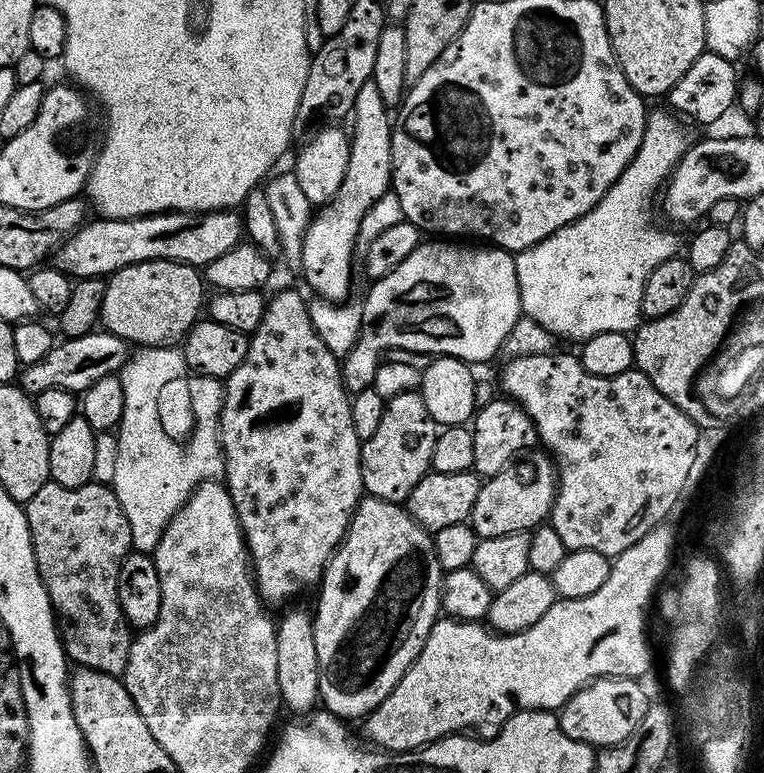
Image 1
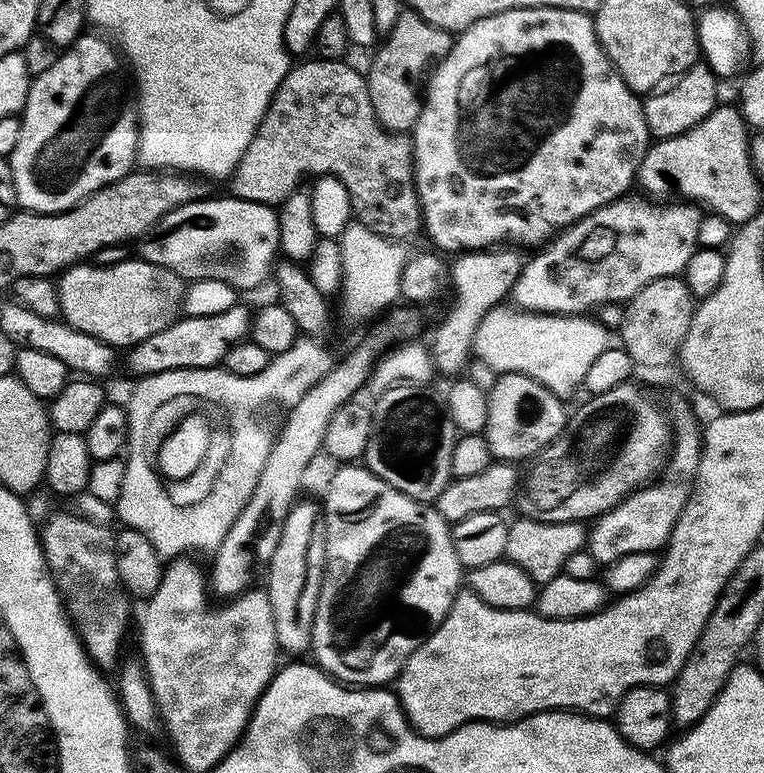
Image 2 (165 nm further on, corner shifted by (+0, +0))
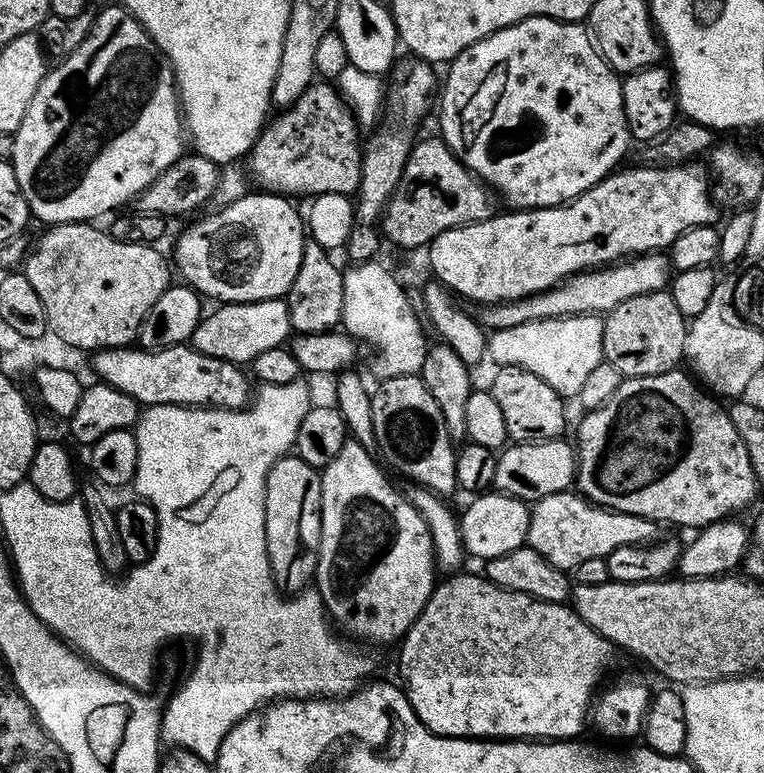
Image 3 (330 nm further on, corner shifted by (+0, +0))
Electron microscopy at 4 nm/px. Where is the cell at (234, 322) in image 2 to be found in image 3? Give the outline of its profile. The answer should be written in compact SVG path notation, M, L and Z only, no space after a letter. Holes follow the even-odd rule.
M287 299L259 300L258 302L242 302L241 304L220 304L213 308L216 309L209 316L207 313L201 319L190 341L193 348L196 348L202 354L210 354L210 358L218 358L231 364L248 366L251 365L254 358L258 358L258 354L287 345L293 335Z

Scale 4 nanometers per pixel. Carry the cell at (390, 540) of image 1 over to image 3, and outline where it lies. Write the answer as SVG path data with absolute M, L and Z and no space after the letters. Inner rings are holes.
M349 439L338 450L338 458L322 469L320 485L320 543L322 551L316 559L315 591L320 593L324 611L331 623L345 637L365 640L368 644L392 644L404 637L422 614L432 589L438 583L438 565L430 530L422 516L408 500L380 473L377 457Z

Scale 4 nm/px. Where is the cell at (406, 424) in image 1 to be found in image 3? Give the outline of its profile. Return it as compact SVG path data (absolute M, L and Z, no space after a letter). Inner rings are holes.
M419 375L386 377L381 379L376 385L377 388L371 393L373 430L376 439L376 447L379 455L384 455L383 463L393 468L396 472L401 472L404 476L409 476L413 485L420 485L428 488L441 498L448 498L453 491L457 491L456 482L456 453L452 436L446 430L446 418L442 418L442 410L438 410L438 402L430 395L430 390L419 378Z

